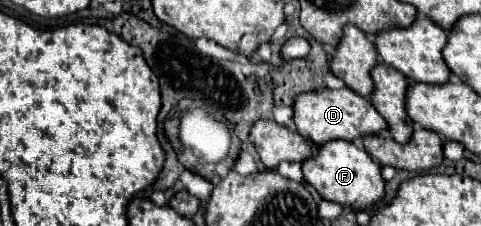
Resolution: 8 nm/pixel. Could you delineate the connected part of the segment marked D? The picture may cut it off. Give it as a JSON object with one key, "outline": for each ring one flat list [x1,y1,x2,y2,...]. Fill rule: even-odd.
{"outline":[[343,87,339,91,325,89,325,91,311,91,311,93,299,95,295,99,293,109,295,109,293,121,297,125,297,133,301,133,307,141,311,139,311,143,315,145,323,145,323,143,337,141,337,139,357,141,359,137,387,131,385,119,381,119,381,115,371,105,371,101,357,95,349,87]]}

